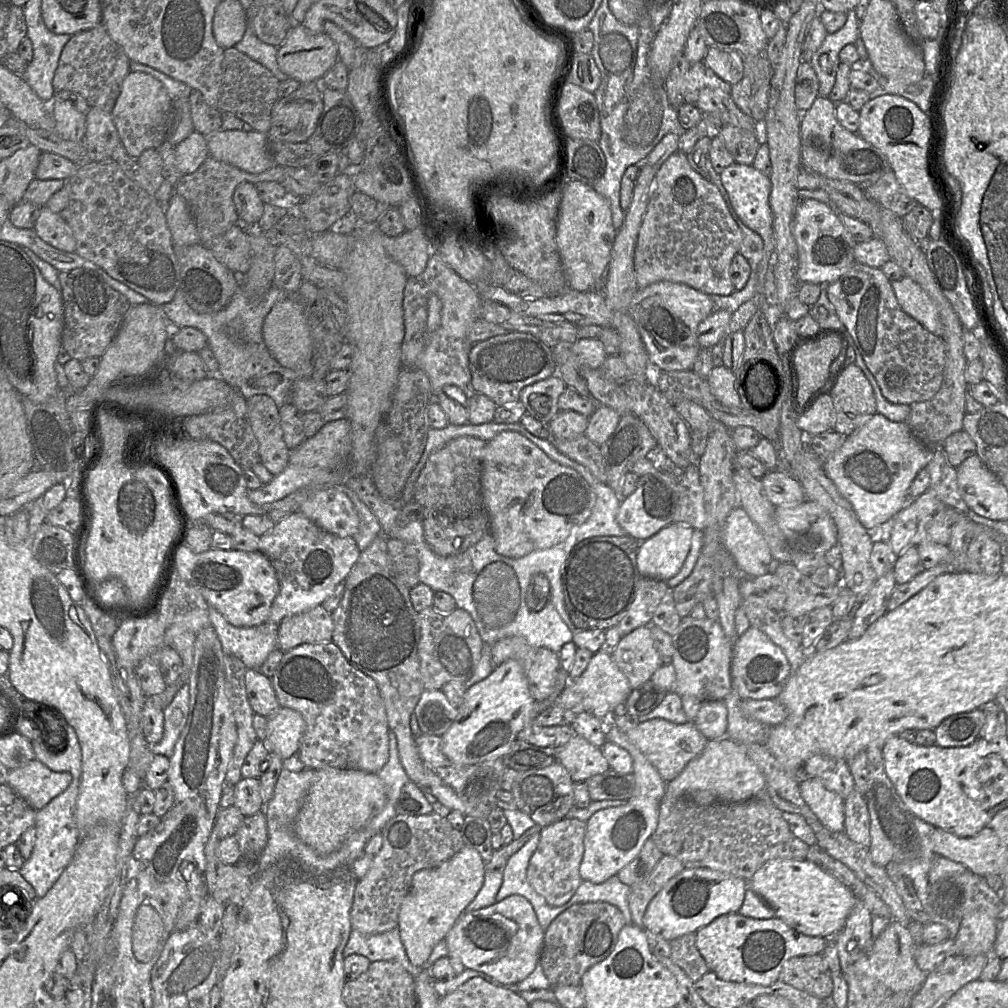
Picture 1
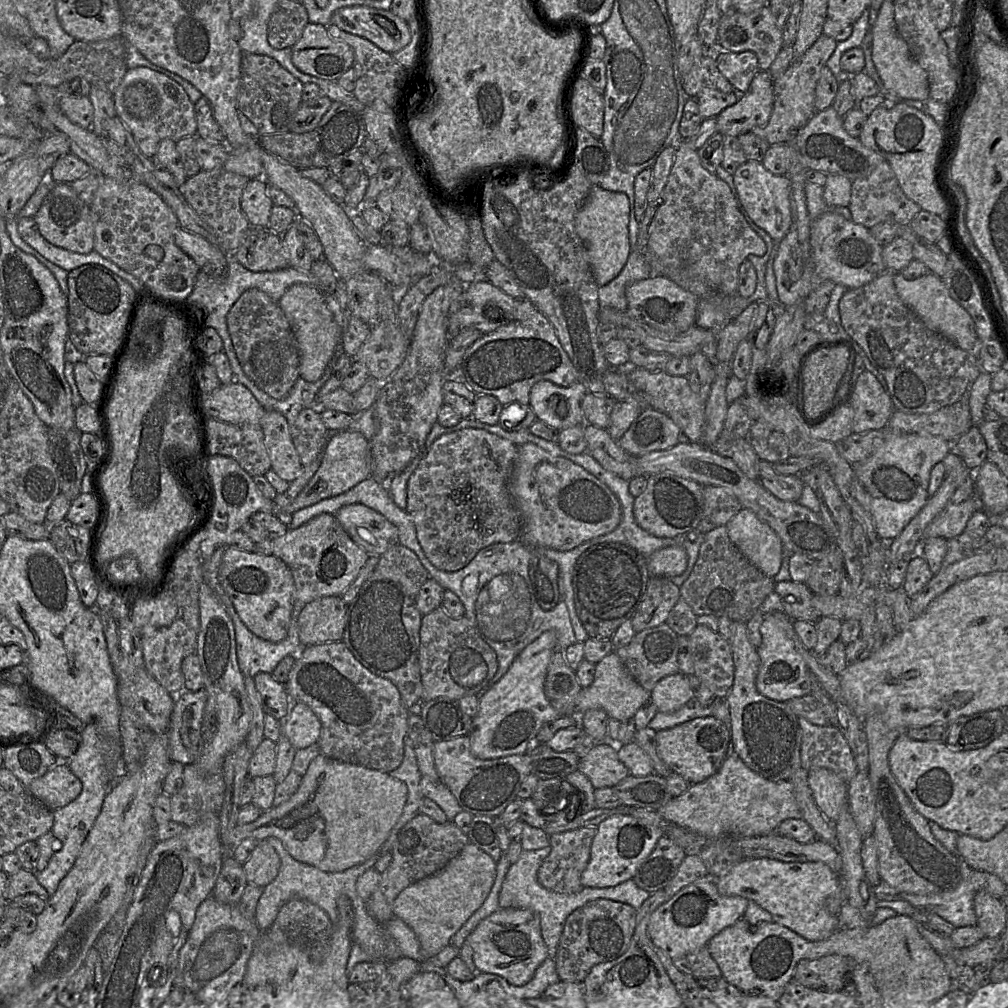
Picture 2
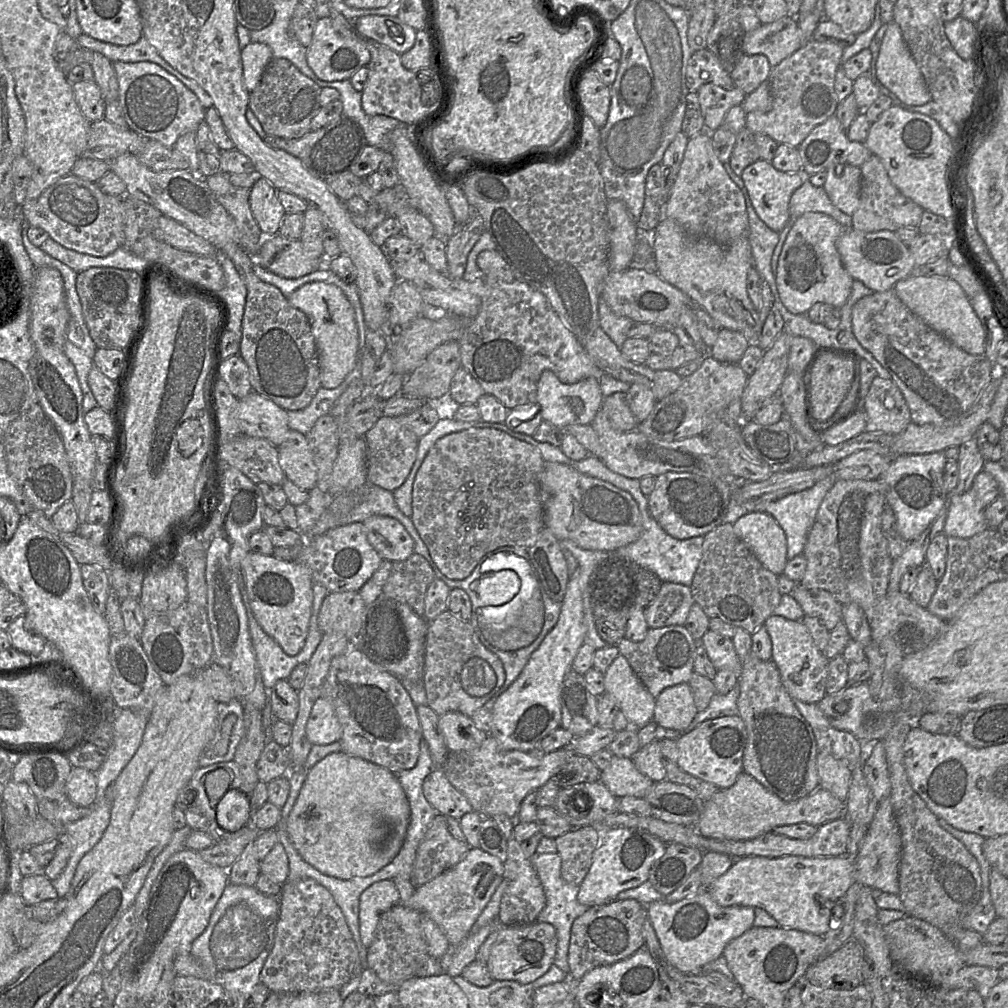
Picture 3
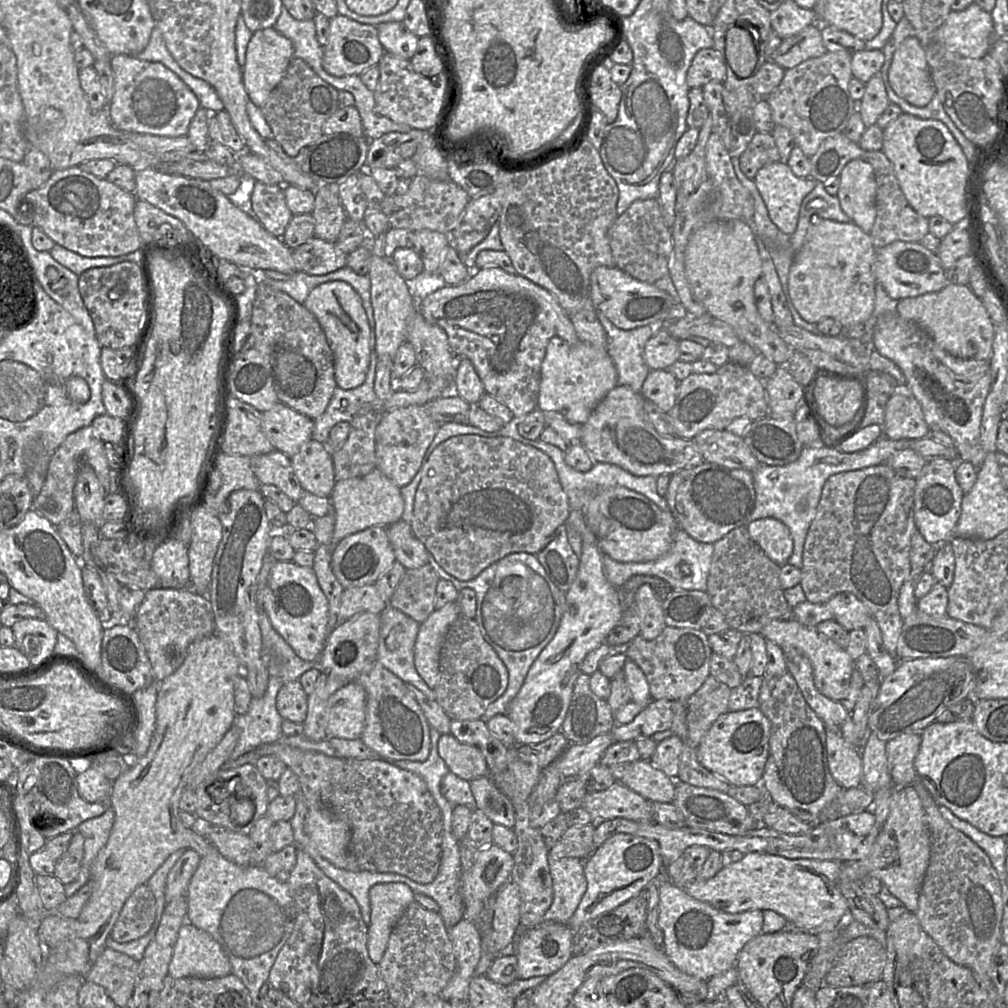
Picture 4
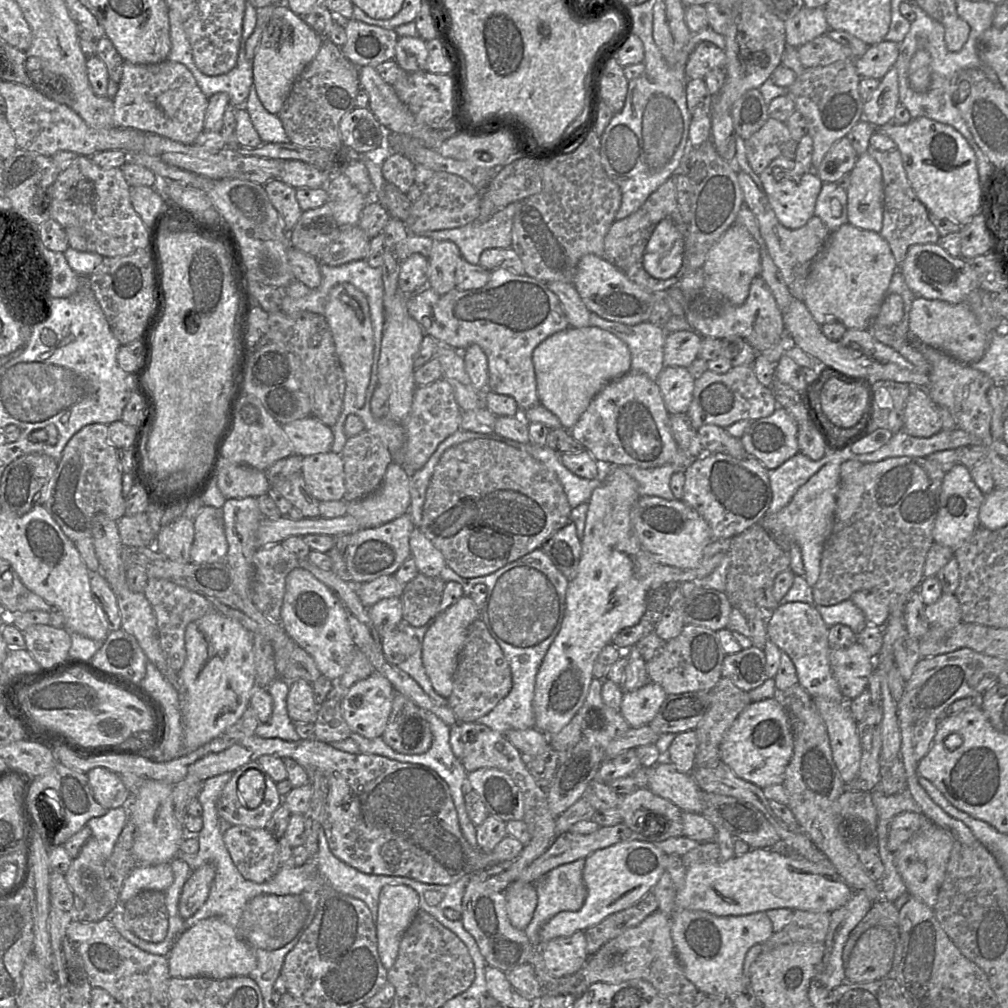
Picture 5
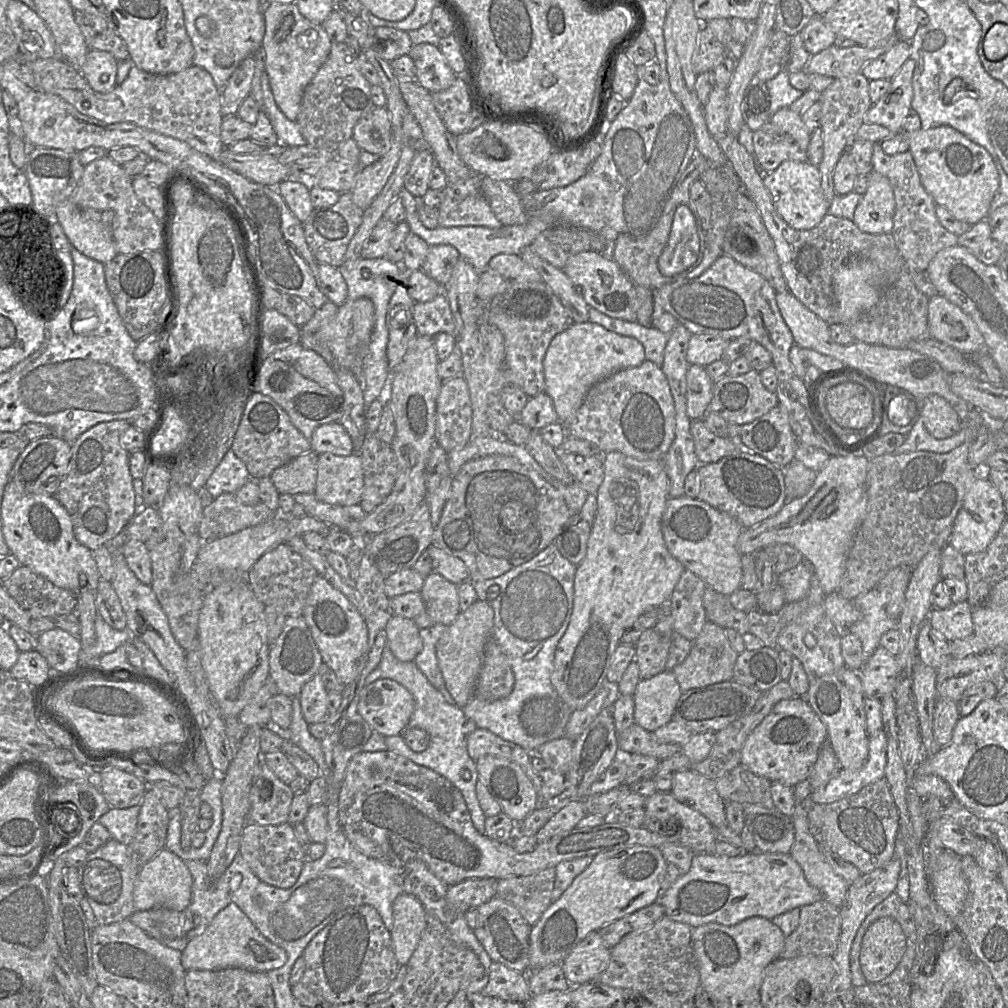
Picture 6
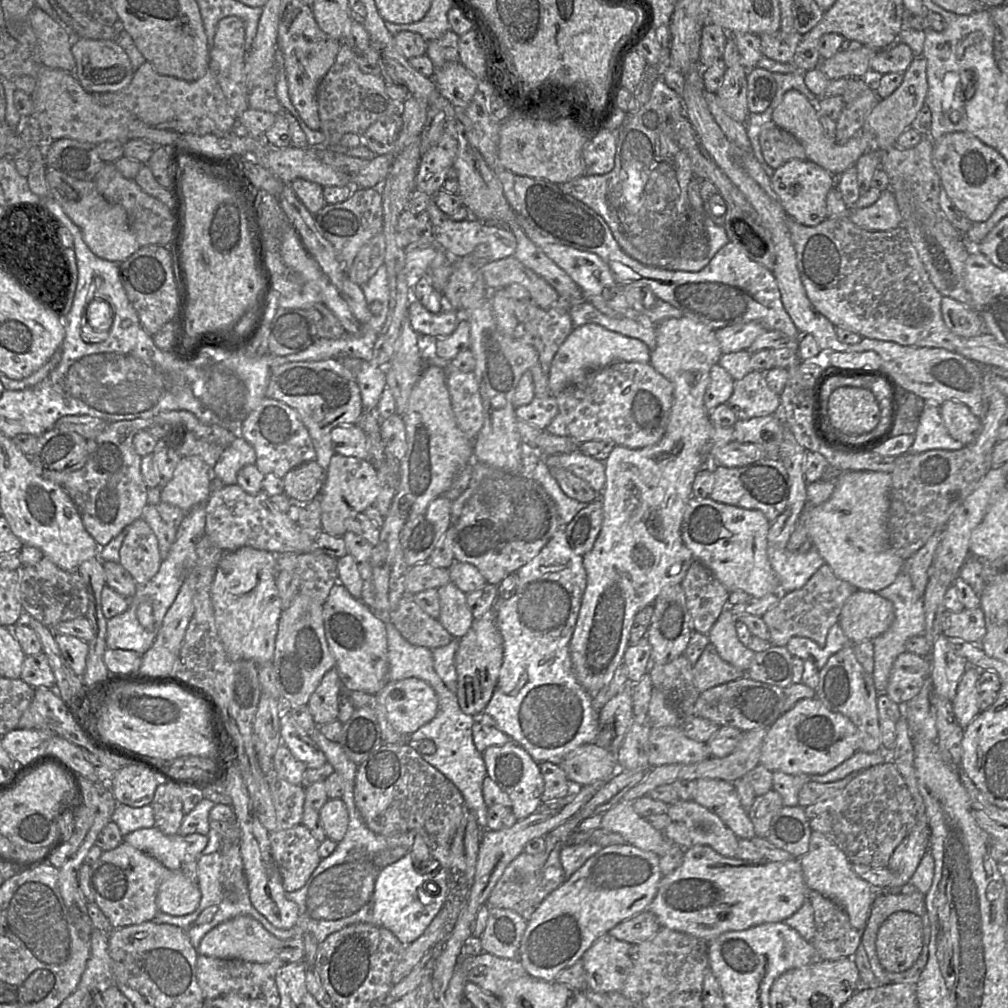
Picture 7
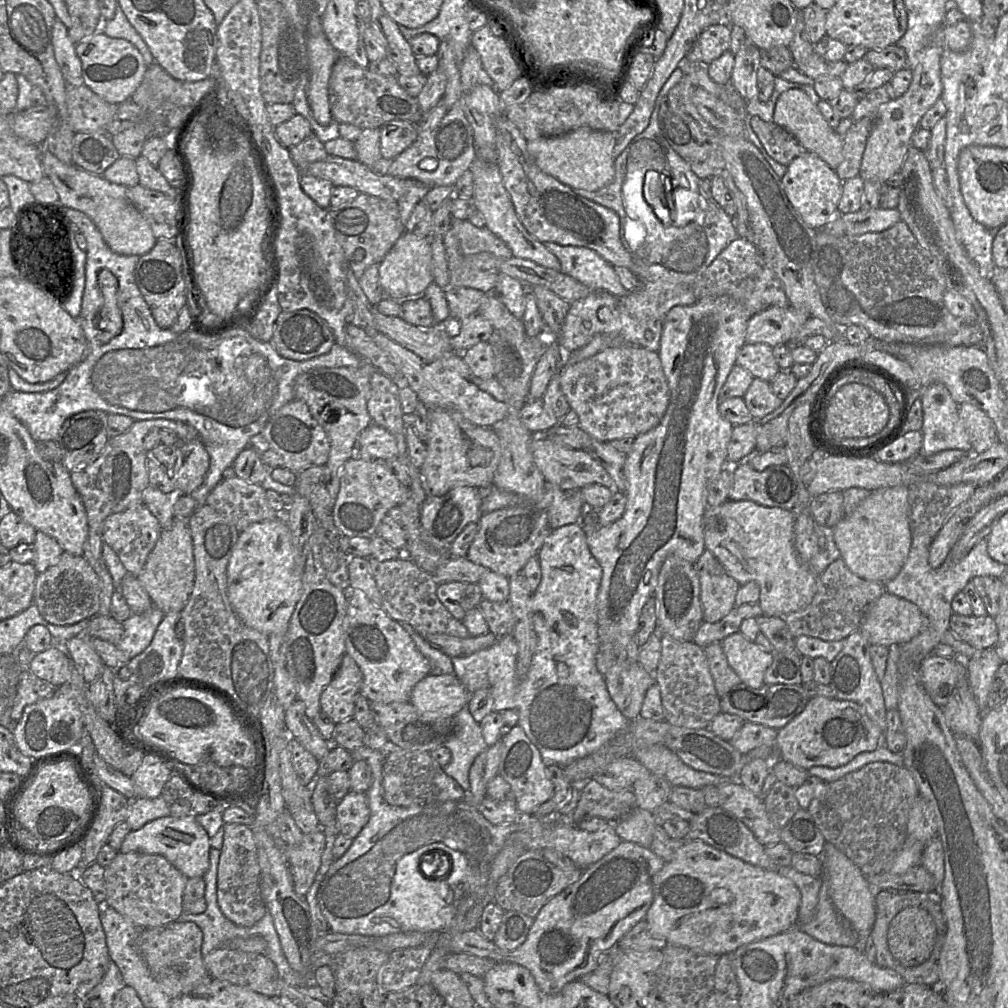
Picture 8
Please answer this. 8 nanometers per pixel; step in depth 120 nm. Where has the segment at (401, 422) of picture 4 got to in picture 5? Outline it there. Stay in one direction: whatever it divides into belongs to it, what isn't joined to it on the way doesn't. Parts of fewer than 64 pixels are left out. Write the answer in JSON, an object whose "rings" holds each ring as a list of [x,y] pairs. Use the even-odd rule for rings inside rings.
{"rings":[[[439,379],[432,384],[417,387],[409,415],[401,423],[406,437],[404,459],[400,464],[412,476],[419,471],[447,437],[460,430],[462,409],[458,405],[452,386]]]}

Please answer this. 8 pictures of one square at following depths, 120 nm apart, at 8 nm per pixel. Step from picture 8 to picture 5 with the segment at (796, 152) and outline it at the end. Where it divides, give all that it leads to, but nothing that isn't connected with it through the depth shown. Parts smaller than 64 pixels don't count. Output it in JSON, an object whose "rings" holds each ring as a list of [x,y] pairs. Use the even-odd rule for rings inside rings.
{"rings":[[[769,118],[745,141],[747,161],[754,173],[760,175],[777,158],[794,160],[797,145],[784,122]]]}

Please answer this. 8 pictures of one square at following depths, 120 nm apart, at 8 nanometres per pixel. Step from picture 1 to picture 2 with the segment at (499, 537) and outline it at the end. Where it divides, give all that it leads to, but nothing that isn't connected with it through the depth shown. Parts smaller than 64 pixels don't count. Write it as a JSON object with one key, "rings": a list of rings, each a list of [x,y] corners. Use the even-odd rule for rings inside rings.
{"rings":[[[533,443],[518,446],[510,491],[522,519],[519,540],[530,548],[573,549],[582,543],[613,531],[622,518],[619,499],[610,488],[578,464],[541,449]]]}

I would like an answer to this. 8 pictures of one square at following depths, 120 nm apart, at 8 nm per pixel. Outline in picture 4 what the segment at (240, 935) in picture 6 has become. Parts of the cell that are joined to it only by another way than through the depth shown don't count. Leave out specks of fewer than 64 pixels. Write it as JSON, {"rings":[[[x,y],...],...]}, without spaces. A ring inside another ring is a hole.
{"rings":[[[185,922],[168,967],[173,978],[221,978],[232,974],[232,967],[221,945],[206,931]]]}

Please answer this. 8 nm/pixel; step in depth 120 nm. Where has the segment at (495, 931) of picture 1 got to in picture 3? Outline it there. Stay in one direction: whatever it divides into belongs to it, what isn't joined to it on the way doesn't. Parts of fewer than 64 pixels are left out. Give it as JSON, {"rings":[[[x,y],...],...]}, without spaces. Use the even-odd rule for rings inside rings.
{"rings":[[[536,921],[524,925],[500,925],[486,962],[494,980],[513,980],[528,984],[543,976],[554,964],[557,949],[556,929],[549,923]]]}

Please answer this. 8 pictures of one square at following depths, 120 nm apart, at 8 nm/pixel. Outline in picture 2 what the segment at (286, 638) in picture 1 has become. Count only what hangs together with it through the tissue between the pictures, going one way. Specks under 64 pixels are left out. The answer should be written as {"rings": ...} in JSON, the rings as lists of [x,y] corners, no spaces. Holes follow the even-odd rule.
{"rings":[[[327,596],[307,603],[298,616],[298,636],[303,646],[342,641],[347,604],[341,596]]]}

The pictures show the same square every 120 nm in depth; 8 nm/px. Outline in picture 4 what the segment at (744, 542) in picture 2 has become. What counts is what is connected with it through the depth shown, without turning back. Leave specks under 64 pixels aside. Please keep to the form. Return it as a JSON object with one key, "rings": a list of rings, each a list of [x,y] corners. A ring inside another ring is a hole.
{"rings":[[[758,518],[746,525],[751,538],[776,564],[783,566],[793,552],[793,540],[788,527],[772,518]]]}

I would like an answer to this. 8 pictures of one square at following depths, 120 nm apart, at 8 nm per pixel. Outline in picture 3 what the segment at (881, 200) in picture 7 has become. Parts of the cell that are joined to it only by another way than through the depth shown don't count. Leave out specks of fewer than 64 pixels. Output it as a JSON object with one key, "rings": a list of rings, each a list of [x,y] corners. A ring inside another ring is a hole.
{"rings":[[[836,164],[826,170],[823,188],[830,201],[842,212],[851,215],[859,205],[861,168],[849,164]]]}

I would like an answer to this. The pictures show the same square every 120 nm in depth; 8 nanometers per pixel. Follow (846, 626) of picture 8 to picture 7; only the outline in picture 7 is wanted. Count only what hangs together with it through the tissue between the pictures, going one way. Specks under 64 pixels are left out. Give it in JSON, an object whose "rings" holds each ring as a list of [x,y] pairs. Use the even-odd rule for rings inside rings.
{"rings":[[[824,564],[804,586],[784,594],[778,603],[761,617],[770,633],[769,642],[773,646],[786,647],[792,637],[801,636],[818,645],[824,645],[829,629],[838,623],[845,602],[856,591],[856,587],[839,579],[829,565]]]}

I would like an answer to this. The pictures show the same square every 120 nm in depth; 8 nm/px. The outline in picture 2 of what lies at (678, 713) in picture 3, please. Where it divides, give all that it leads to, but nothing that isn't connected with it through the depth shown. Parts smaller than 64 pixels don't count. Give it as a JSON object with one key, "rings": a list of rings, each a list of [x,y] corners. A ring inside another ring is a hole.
{"rings":[[[681,672],[660,679],[650,693],[657,710],[664,713],[675,712],[694,699],[688,675]]]}

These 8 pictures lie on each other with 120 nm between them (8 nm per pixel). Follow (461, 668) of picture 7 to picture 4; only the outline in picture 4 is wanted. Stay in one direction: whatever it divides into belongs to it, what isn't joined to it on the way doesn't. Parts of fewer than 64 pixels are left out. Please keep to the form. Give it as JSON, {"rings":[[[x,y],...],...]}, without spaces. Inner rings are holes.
{"rings":[[[451,602],[433,613],[420,625],[414,646],[417,672],[434,689],[440,673],[440,650],[450,625],[461,615],[457,602]]]}

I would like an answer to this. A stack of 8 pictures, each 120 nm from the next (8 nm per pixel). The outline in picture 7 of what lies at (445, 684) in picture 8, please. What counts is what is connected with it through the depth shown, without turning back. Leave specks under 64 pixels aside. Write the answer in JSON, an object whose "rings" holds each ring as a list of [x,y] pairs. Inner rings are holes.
{"rings":[[[417,678],[389,681],[375,694],[375,697],[384,709],[388,722],[395,731],[402,735],[410,735],[430,722],[438,710],[438,698],[434,689],[425,681]]]}

